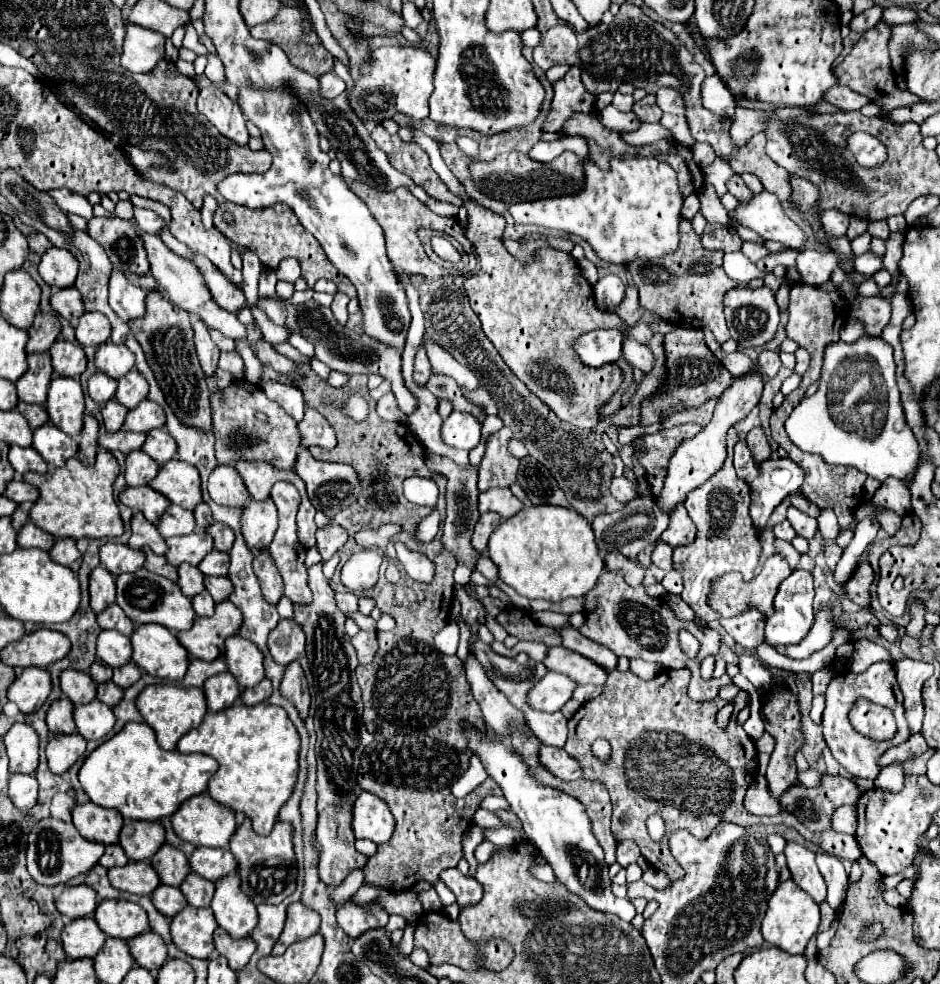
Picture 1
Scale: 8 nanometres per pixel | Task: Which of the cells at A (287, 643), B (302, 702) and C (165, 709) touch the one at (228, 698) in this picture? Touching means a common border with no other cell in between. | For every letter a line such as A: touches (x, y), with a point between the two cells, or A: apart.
A: apart
B: apart
C: touches (204, 699)

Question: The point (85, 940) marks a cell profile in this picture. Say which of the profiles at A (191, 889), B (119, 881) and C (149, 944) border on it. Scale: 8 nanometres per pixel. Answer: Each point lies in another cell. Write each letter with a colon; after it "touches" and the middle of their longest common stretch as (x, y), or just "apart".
A: apart
B: apart
C: apart

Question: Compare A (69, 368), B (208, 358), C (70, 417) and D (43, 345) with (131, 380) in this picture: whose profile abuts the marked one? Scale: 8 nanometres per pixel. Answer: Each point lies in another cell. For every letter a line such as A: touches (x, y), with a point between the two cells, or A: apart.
A: apart
B: apart
C: apart
D: apart

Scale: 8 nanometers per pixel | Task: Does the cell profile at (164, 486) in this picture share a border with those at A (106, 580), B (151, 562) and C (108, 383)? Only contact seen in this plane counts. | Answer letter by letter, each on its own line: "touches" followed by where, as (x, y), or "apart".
A: apart
B: apart
C: apart

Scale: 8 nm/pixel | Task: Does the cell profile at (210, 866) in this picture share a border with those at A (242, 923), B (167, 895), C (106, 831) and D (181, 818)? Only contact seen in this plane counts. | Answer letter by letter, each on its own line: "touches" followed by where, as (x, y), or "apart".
A: touches (224, 875)
B: apart
C: apart
D: touches (212, 847)

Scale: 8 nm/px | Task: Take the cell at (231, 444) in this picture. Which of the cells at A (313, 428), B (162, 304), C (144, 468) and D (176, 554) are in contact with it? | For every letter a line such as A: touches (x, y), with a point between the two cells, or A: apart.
A: touches (299, 435)
B: touches (209, 409)
C: apart
D: apart

